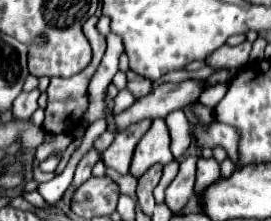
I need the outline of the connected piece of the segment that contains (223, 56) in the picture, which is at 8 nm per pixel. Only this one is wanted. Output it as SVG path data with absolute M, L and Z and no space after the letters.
M245 41L239 47L229 47L223 45L219 51L211 53L211 57L205 57L205 65L211 69L239 69L247 65L251 53L251 43Z

